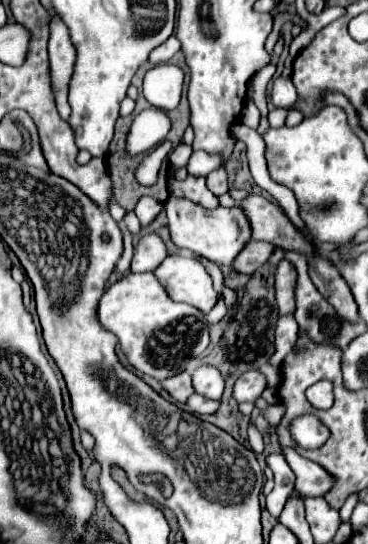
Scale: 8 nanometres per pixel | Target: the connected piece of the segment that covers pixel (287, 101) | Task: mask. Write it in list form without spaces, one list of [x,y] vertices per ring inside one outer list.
[[[277,77],[277,79],[273,81],[271,99],[273,99],[273,105],[275,105],[275,107],[289,109],[289,107],[297,101],[297,91],[295,91],[295,85],[291,83],[291,79]]]

